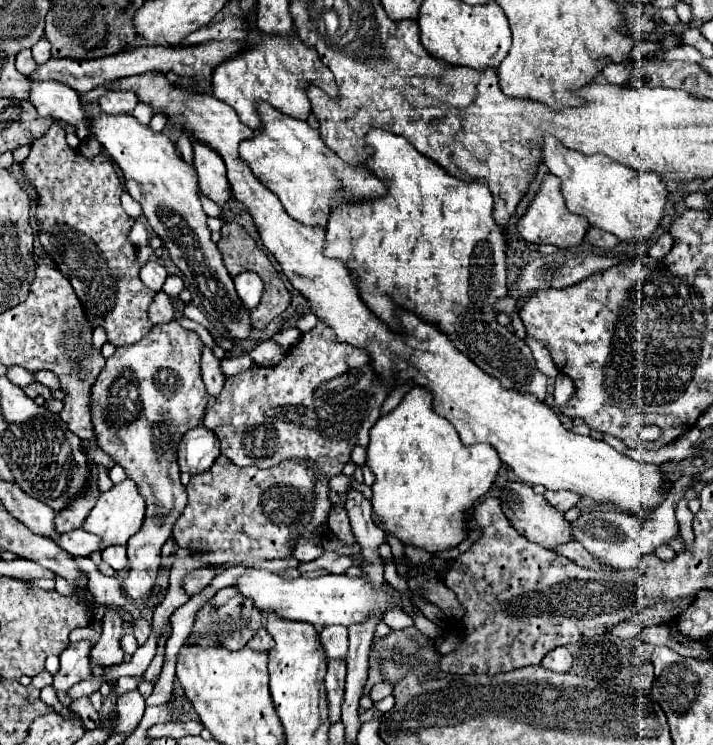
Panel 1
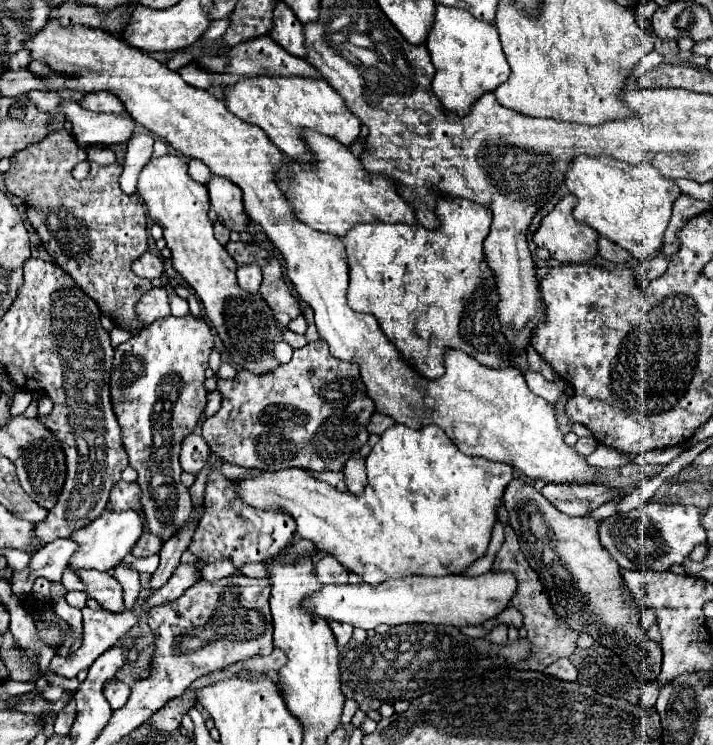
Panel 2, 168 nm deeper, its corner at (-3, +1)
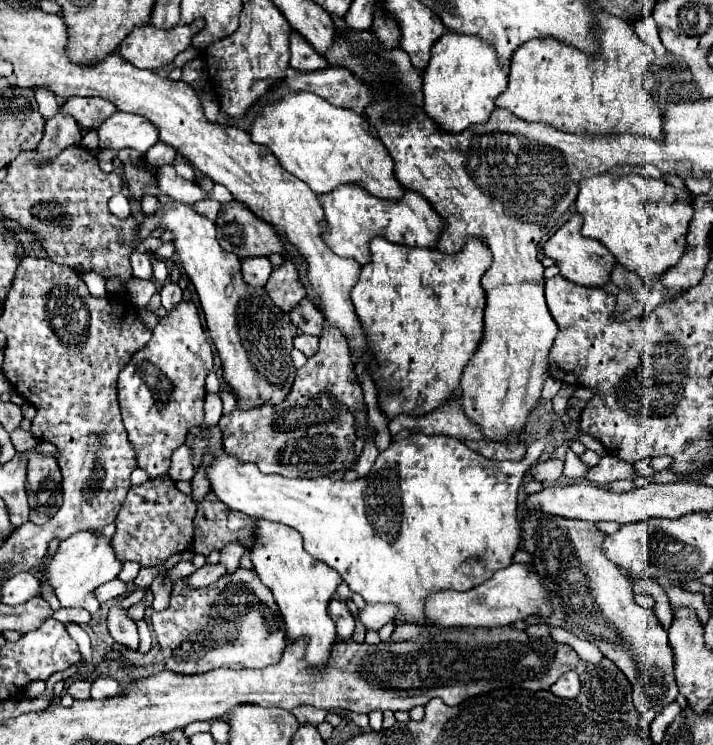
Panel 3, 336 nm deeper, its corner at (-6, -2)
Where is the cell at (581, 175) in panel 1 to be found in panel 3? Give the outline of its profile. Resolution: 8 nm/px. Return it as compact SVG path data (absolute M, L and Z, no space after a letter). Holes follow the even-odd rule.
M597 175L591 179L582 179L579 195L575 201L577 211L583 217L583 235L589 239L601 241L629 271L635 271L643 281L659 279L667 269L675 267L687 249L687 229L693 219L693 193L687 189L675 189L661 179L625 175L613 179L613 175ZM611 183L611 185L607 185ZM591 187L591 201L589 201ZM609 187L609 193L607 193ZM657 195L657 201L649 197ZM663 197L677 197L679 201L661 201Z

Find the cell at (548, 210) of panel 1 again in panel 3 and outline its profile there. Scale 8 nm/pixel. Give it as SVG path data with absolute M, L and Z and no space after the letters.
M575 213L553 237L543 245L545 257L551 257L555 265L561 269L561 275L583 287L603 287L611 281L611 271L617 265L617 259L595 239L587 239L581 235L581 217Z

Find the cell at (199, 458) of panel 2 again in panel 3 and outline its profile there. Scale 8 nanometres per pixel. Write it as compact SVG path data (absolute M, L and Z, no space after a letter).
M181 445L171 457L169 477L173 481L191 481L193 475L195 475L195 469L191 465L191 447Z

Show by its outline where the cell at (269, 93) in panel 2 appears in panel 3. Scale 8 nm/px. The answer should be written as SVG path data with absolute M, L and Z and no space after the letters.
M293 93L267 105L251 125L251 139L271 149L279 165L303 179L315 195L327 195L343 183L361 185L377 199L399 201L405 189L393 175L393 159L379 139L369 133L365 117L339 109L315 93Z

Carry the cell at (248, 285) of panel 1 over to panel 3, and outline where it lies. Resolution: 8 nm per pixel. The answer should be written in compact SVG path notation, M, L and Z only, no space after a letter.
M245 259L241 263L241 273L249 285L263 287L271 275L271 263L269 259Z

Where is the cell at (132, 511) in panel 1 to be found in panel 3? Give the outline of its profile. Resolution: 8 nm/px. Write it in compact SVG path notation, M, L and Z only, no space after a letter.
M79 531L63 539L57 547L57 553L43 557L43 565L35 567L31 573L39 573L39 583L49 585L63 607L83 607L89 613L97 613L99 601L95 599L95 589L115 579L121 567L123 563L115 559L115 551L111 543L101 533Z

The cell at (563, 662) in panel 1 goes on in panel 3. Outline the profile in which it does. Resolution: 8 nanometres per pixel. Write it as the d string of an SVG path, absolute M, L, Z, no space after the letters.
M567 671L559 677L557 683L551 685L551 693L557 695L557 697L563 697L563 699L575 699L581 691L581 683L579 683L579 677L575 671Z

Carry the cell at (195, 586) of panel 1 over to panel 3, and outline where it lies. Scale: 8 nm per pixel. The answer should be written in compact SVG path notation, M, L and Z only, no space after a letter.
M231 543L231 545L221 549L221 563L225 563L229 573L233 573L239 567L239 559L241 559L243 553L245 553L245 549L237 543Z

